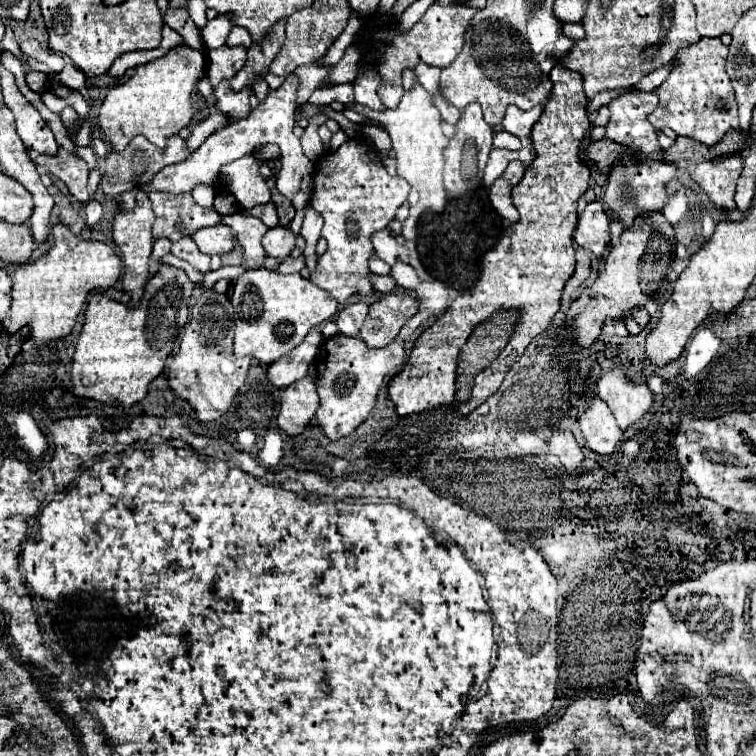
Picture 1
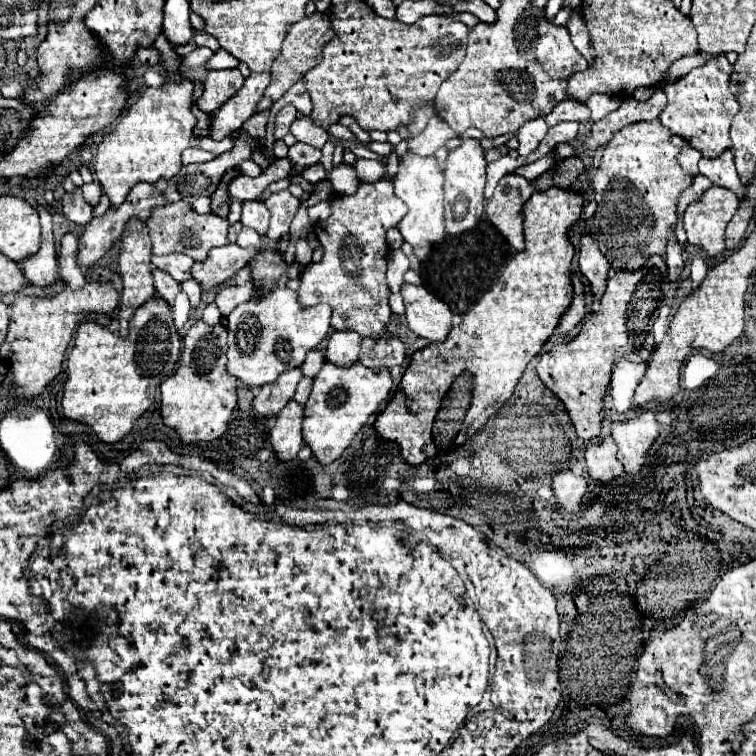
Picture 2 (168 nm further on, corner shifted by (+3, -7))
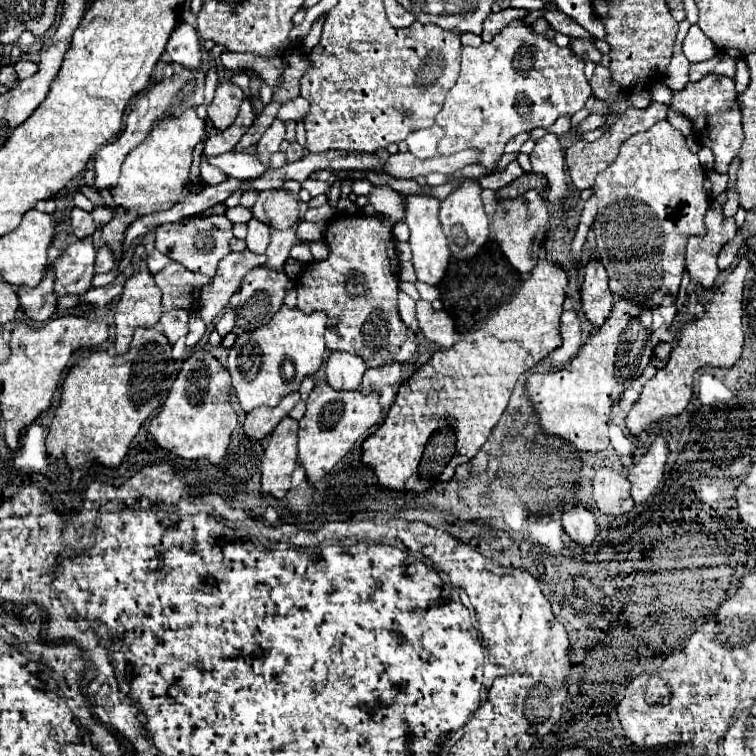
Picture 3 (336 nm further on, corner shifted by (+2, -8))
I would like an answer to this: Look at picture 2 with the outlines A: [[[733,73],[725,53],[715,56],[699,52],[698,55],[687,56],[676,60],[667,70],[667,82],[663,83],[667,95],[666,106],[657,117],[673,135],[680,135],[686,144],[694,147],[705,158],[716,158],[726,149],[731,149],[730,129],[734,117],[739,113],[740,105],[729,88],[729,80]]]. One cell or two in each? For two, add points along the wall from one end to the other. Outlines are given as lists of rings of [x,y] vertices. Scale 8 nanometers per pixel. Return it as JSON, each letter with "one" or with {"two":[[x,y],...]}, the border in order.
{"A":{"two":[[712,57],[681,75],[676,80],[667,82]]}}

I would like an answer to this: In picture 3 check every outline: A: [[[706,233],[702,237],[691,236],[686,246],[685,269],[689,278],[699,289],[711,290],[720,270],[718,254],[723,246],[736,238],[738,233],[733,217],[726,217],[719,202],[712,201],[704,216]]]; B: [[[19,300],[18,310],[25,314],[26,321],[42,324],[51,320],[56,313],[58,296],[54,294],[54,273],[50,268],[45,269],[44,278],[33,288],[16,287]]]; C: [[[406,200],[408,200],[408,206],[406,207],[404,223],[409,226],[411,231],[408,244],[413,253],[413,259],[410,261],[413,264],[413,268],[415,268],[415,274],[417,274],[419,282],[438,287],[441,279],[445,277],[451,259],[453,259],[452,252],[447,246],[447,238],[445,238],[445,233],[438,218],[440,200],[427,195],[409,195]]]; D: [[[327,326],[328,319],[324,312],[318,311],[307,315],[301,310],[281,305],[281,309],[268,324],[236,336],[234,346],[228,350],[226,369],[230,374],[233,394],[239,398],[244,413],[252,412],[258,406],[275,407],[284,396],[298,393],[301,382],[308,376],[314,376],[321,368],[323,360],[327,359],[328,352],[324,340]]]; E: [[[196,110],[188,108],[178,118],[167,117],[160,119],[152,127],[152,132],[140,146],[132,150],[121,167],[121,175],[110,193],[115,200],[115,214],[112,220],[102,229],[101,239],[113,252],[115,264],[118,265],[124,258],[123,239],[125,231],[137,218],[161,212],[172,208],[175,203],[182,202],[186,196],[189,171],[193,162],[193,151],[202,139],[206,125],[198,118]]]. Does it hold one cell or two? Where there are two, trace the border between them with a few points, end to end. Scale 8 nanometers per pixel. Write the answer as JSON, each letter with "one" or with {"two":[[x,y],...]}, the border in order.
{"A":"one","B":"one","C":"one","D":"one","E":"one"}

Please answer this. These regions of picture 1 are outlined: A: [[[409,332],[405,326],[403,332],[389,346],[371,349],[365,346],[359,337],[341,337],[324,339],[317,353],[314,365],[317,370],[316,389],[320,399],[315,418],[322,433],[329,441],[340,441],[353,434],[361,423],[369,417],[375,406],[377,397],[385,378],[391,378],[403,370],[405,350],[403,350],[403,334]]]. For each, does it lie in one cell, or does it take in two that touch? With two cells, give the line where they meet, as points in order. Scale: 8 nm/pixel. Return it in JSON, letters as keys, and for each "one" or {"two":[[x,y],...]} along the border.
{"A":"one"}

